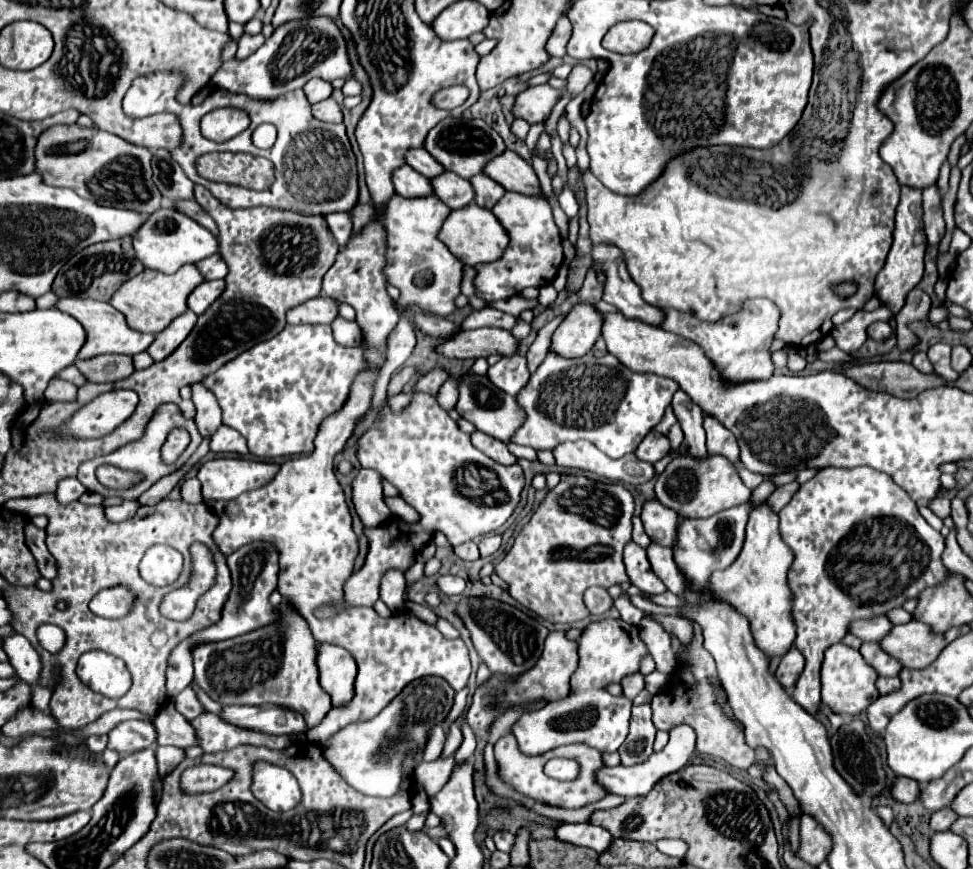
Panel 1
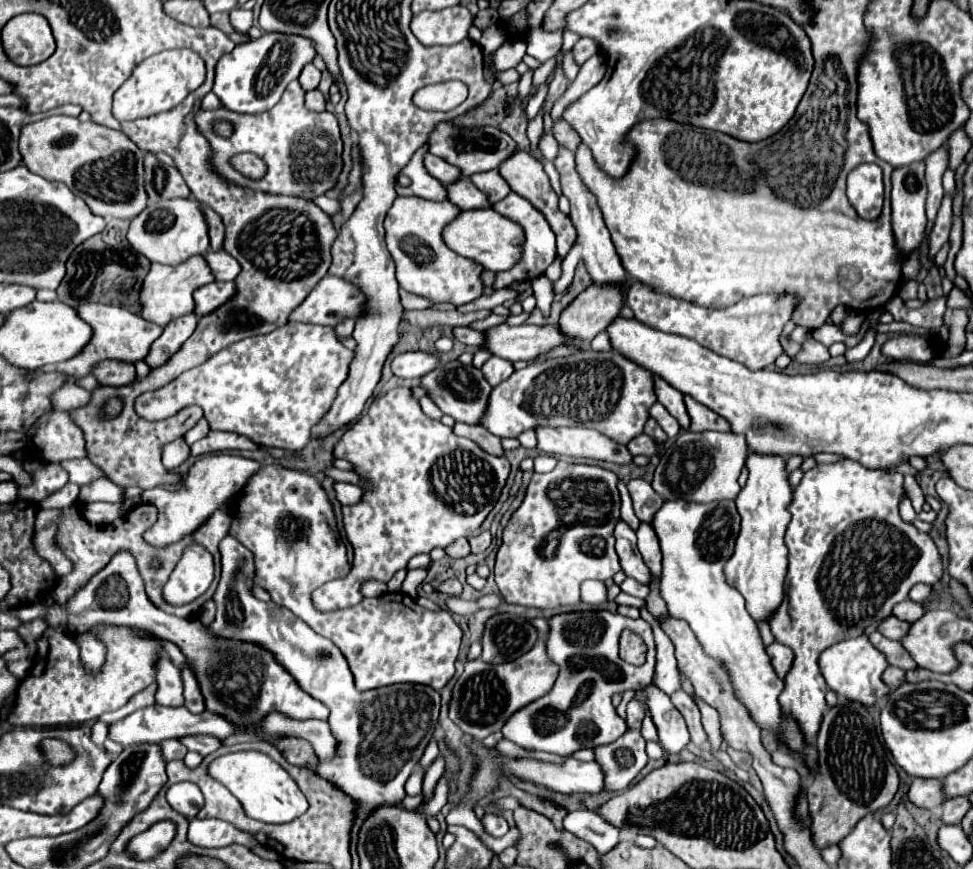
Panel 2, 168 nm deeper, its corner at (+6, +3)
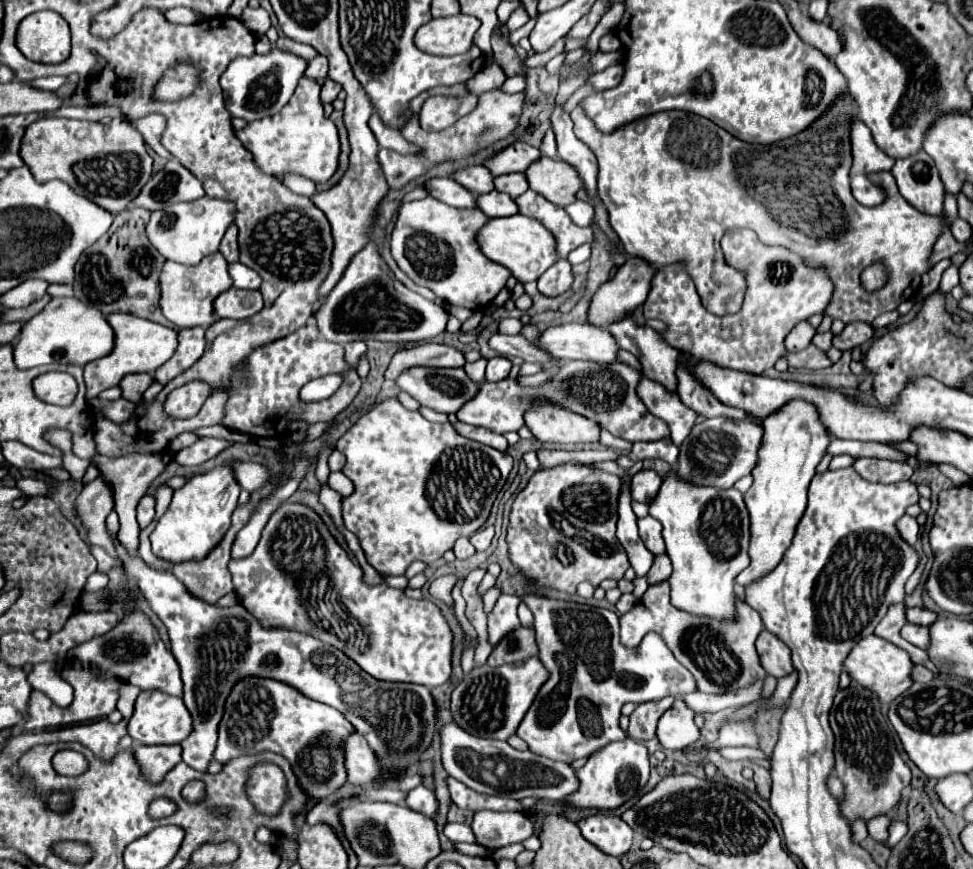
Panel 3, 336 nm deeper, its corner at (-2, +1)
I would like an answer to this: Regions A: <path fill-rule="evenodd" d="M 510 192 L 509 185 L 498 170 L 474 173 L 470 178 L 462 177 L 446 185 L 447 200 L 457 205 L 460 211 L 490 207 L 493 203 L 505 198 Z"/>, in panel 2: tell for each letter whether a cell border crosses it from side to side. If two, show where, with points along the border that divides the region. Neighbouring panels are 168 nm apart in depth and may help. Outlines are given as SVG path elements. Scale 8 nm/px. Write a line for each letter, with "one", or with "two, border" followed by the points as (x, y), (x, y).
A: two, border (470, 178), (481, 191), (490, 204)

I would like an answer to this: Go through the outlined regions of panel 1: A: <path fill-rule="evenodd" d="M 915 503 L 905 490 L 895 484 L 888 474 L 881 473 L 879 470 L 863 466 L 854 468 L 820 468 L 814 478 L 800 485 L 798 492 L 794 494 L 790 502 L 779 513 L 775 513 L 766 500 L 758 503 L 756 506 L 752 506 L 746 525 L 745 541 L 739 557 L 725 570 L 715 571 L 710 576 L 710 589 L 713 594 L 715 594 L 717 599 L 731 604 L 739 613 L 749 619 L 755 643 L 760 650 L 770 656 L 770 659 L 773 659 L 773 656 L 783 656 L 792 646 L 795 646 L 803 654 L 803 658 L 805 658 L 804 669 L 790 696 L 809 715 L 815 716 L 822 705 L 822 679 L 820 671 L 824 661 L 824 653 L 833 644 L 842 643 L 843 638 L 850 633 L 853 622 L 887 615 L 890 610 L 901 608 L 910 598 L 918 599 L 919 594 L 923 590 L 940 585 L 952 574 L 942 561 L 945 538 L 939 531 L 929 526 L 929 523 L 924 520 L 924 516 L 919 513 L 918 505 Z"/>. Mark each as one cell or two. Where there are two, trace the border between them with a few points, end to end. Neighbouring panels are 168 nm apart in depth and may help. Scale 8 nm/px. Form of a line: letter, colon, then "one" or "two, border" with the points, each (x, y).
A: two, border (778, 513), (780, 536), (793, 552), (787, 573), (795, 627), (793, 645)

